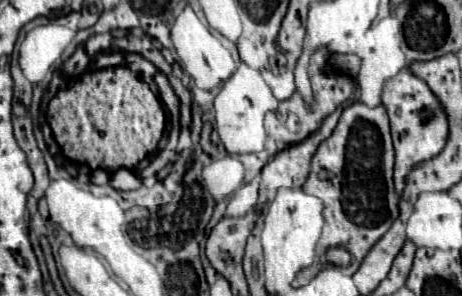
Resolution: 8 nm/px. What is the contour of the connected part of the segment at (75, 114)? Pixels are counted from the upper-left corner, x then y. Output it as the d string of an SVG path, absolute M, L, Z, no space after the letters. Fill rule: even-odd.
M115 66L87 72L71 86L61 88L49 102L47 120L61 152L69 160L113 174L117 168L137 166L157 148L165 126L165 112L139 76L127 66Z

